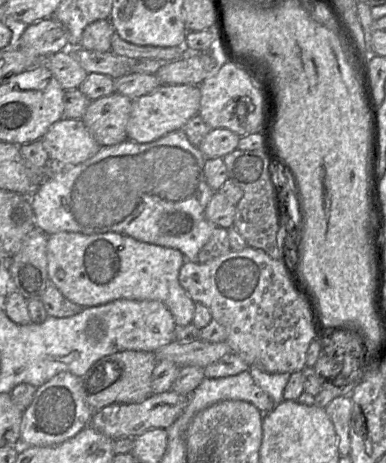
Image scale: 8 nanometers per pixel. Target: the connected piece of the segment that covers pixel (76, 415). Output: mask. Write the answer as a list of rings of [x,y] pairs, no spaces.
[[[62,371],[37,387],[29,406],[23,411],[20,445],[54,446],[77,434],[90,423],[94,411],[82,396],[80,377]]]

